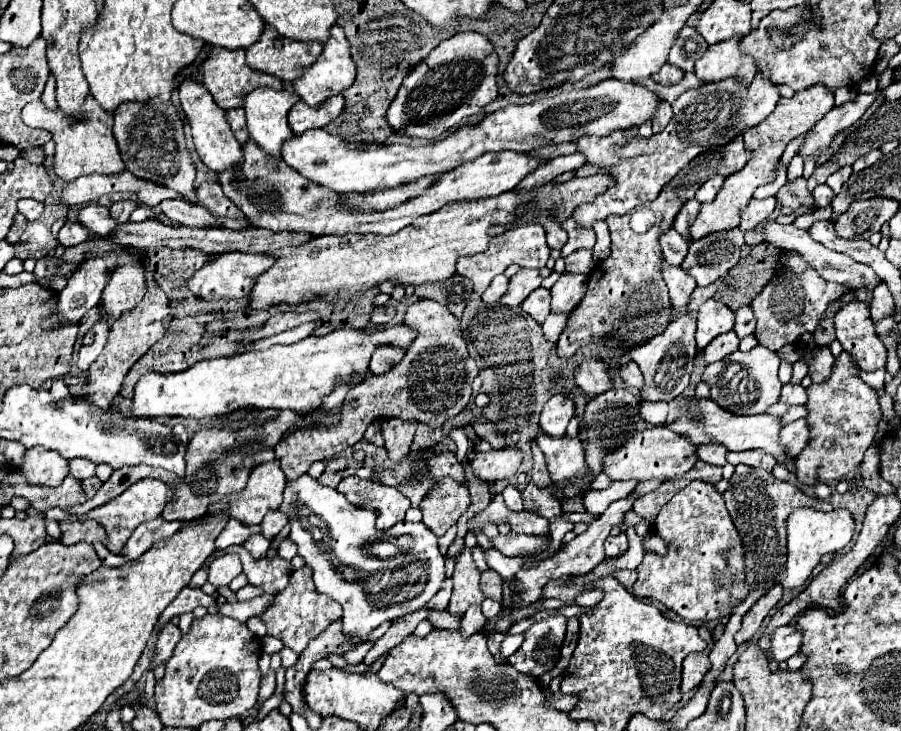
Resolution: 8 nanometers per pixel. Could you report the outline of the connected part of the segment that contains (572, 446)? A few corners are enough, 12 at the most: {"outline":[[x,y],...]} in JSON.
{"outline":[[538,433],[554,483],[586,479],[578,437],[554,439]]}

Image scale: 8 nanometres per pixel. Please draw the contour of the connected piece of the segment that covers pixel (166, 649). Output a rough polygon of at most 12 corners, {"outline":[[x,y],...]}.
{"outline":[[174,623],[162,629],[152,669],[172,657],[182,633]]}

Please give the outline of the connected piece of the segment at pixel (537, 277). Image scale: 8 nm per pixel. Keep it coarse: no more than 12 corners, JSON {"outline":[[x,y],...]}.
{"outline":[[522,269],[510,279],[500,303],[518,307],[552,271]]}

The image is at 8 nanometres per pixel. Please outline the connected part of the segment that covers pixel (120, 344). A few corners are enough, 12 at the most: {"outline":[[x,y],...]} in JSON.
{"outline":[[146,295],[110,329],[86,399],[108,409],[130,365],[166,333],[172,309]]}

